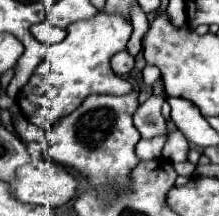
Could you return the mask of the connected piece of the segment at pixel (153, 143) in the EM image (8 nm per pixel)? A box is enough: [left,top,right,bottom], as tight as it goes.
[135,132,167,162]

